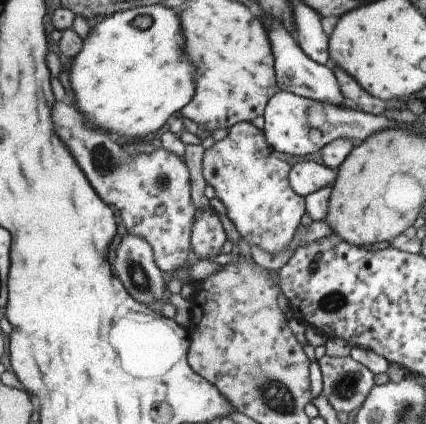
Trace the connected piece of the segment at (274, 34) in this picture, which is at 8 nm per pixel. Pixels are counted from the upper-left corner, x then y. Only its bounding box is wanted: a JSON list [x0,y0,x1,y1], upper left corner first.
[263,17,348,105]

